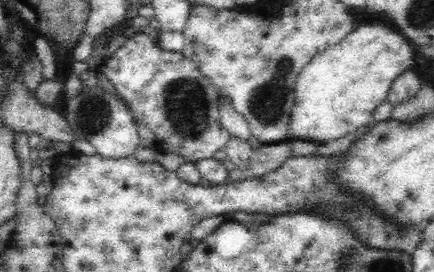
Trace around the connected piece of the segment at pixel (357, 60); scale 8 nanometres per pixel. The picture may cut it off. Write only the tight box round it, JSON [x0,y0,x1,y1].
[288,18,415,144]

